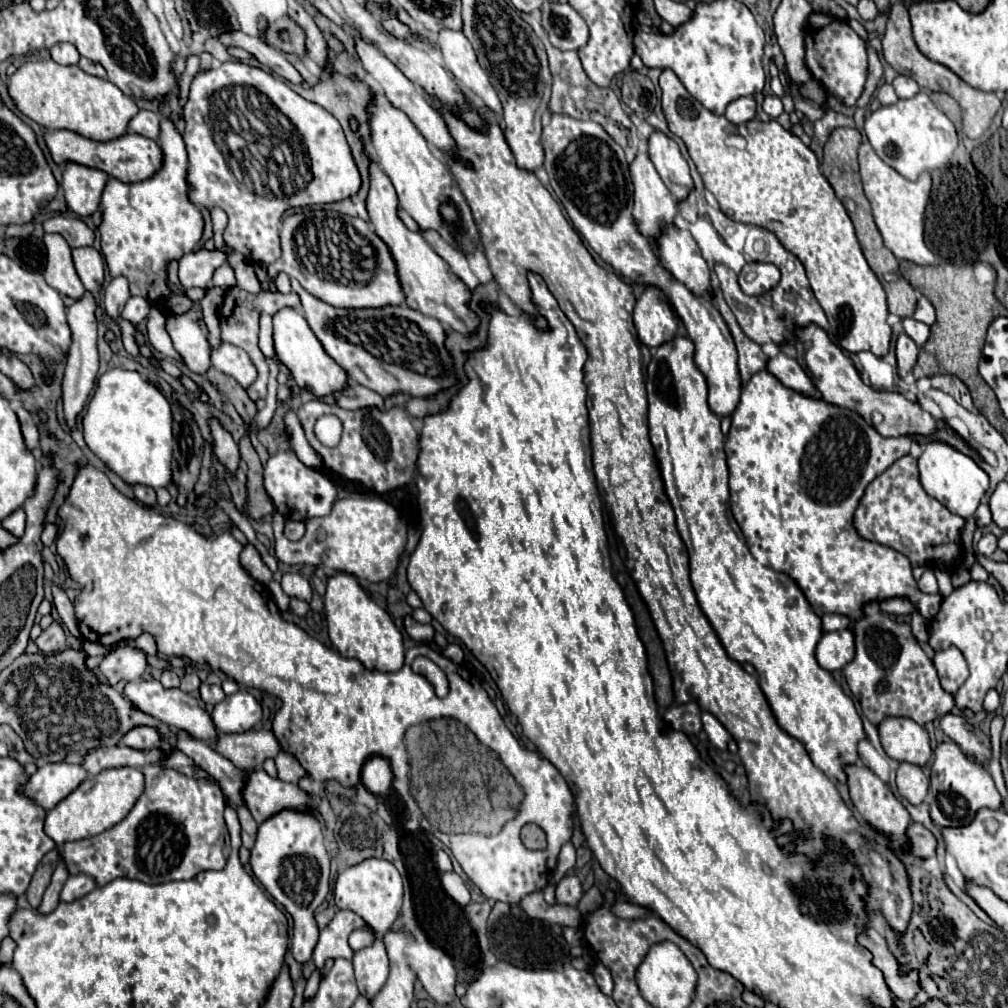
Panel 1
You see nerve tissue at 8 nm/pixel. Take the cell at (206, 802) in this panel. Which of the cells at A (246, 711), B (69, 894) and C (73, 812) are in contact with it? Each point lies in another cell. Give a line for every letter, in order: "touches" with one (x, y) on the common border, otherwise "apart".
A: apart
B: touches (87, 874)
C: touches (116, 822)

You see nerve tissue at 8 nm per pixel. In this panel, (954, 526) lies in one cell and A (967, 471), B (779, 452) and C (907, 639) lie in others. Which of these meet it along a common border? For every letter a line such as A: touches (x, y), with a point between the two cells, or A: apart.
A: touches (933, 496)
B: touches (856, 508)
C: apart

